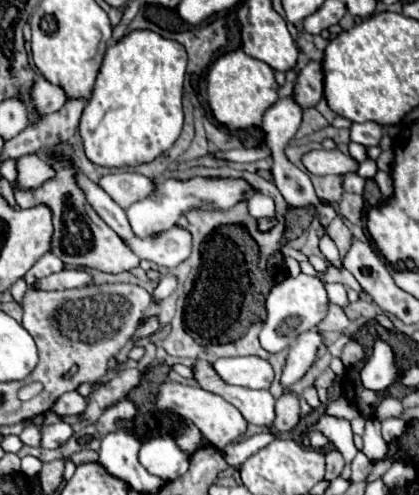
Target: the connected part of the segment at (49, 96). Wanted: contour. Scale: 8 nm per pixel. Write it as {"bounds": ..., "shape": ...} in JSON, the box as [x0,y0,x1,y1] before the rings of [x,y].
{"bounds":[31,74,67,116],"shape":[[[41,74],[35,76],[33,86],[31,86],[31,106],[35,114],[45,116],[51,112],[57,112],[63,104],[67,102],[67,96],[59,86],[51,86]]]}

